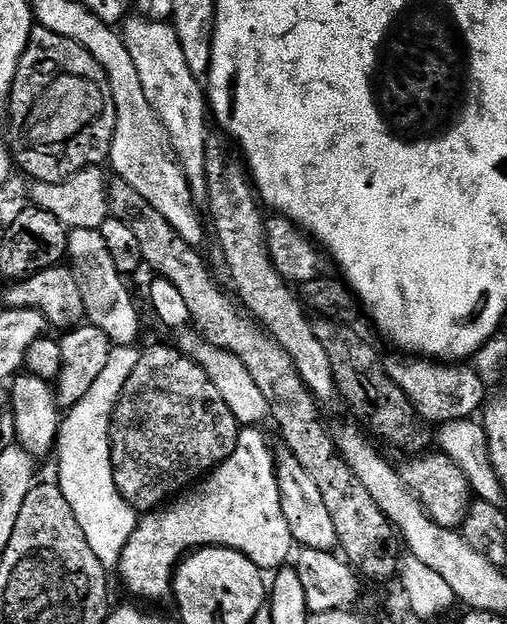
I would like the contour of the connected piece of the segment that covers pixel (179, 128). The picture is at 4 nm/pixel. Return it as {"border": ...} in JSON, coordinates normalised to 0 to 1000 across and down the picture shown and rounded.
{"border":[[[284,29],[262,30],[249,30],[243,38],[250,80],[274,112],[290,157],[335,218],[349,260],[373,293],[379,319],[389,324],[402,322],[412,311],[412,293],[404,284],[404,228],[414,223],[416,212],[404,200],[408,160],[400,152],[398,130],[377,119],[377,106],[369,106],[369,93],[361,93],[361,74],[353,74],[353,61],[339,37],[304,35]]]}

